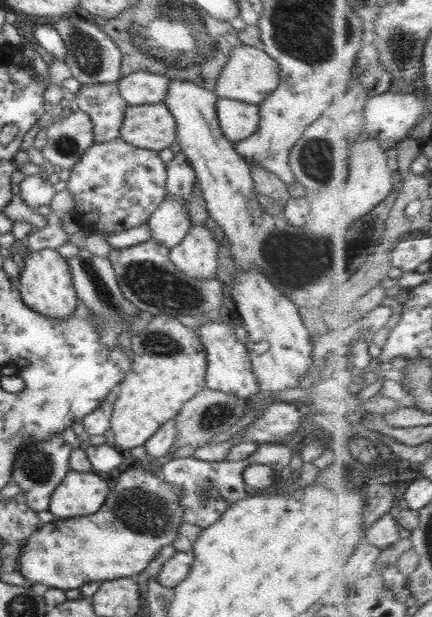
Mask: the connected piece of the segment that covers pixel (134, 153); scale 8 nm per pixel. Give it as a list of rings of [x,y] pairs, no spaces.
[[[121,137],[94,143],[72,166],[67,189],[74,197],[78,215],[92,213],[92,221],[80,221],[82,227],[101,233],[116,233],[147,223],[152,212],[164,201],[167,164],[157,152],[126,143]]]

